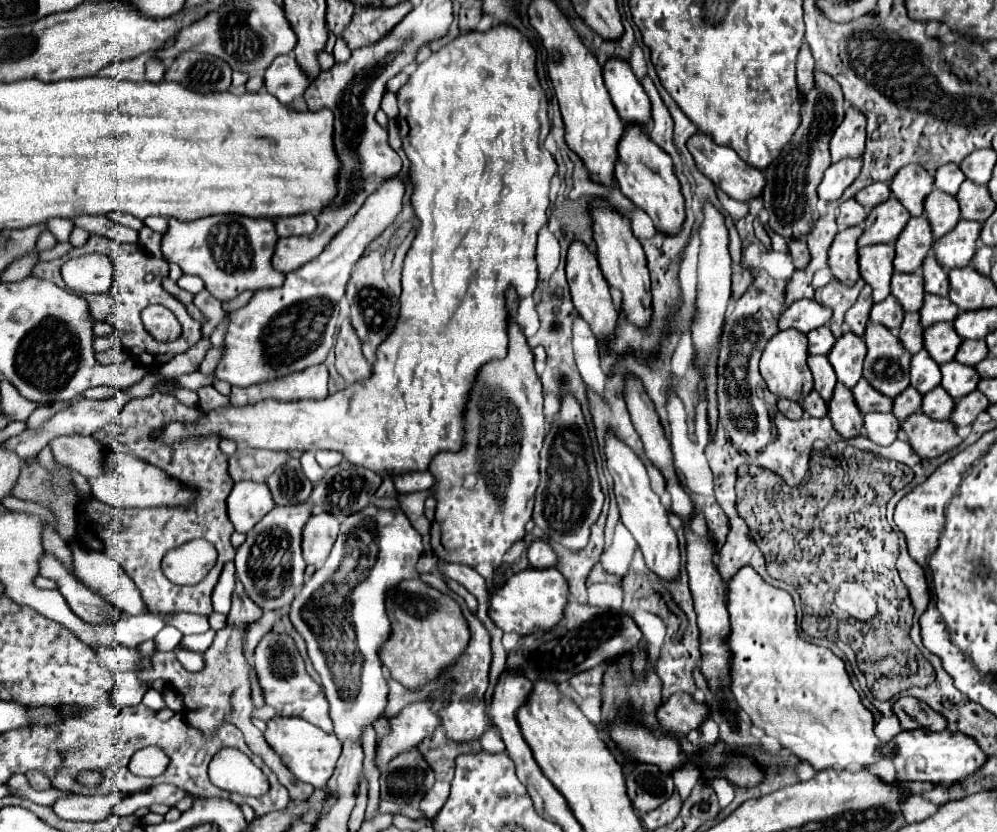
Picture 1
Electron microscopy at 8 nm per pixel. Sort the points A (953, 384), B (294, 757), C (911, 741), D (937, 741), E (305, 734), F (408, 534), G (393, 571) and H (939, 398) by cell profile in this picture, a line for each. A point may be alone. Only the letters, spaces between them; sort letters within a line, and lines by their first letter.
A
B E
C D
F G
H

